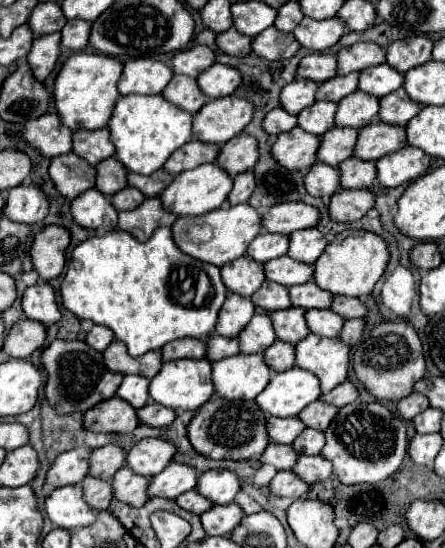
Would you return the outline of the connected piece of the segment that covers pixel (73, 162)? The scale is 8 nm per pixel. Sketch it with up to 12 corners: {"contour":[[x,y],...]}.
{"contour":[[75,153],[55,157],[55,189],[73,199],[95,185],[95,169]]}

